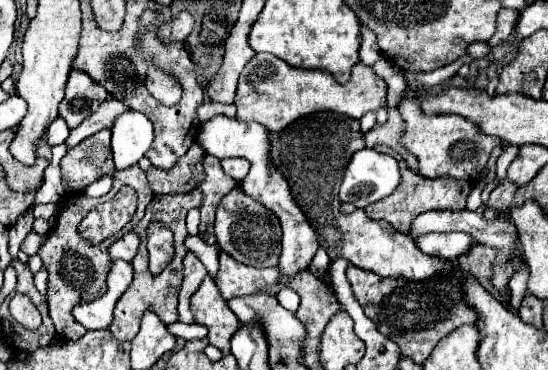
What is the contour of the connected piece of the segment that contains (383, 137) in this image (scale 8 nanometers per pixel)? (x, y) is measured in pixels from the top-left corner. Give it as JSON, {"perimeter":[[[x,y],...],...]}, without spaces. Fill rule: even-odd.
{"perimeter":[[[391,89],[391,93],[393,93],[393,99],[391,99],[391,105],[389,105],[391,107],[389,109],[389,121],[385,125],[375,125],[369,133],[363,135],[365,137],[365,147],[373,147],[377,143],[383,143],[383,145],[399,151],[411,169],[417,169],[417,159],[411,157],[409,153],[405,153],[405,149],[397,145],[399,143],[399,135],[403,131],[403,123],[401,123],[399,111],[397,111],[397,103],[399,103],[399,93],[401,91]]]}

